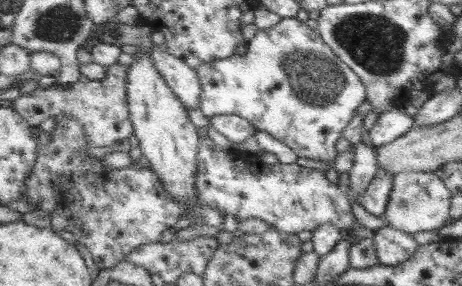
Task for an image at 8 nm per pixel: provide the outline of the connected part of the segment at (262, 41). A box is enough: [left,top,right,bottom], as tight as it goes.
[197,18,367,162]

